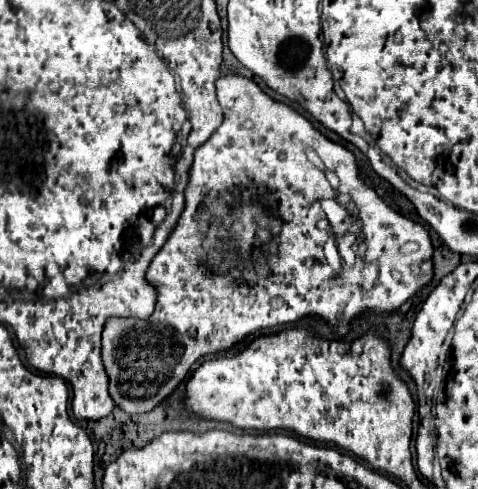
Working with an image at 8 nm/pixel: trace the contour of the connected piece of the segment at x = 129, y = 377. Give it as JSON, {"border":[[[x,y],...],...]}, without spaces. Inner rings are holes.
{"border":[[[238,74],[220,76],[216,80],[216,96],[224,110],[224,122],[208,138],[208,142],[196,148],[192,166],[188,170],[190,180],[184,190],[184,198],[186,198],[184,212],[180,214],[178,224],[170,232],[166,244],[154,256],[146,272],[146,280],[156,288],[156,308],[146,324],[144,320],[134,320],[134,318],[108,318],[104,324],[102,360],[104,360],[104,370],[108,372],[108,392],[114,404],[130,416],[146,414],[154,410],[164,398],[168,398],[178,388],[178,384],[192,370],[194,362],[204,356],[213,356],[220,351],[232,350],[237,346],[236,344],[244,343],[249,336],[254,336],[262,330],[294,324],[304,318],[324,320],[326,324],[330,324],[332,332],[336,332],[340,338],[348,336],[352,330],[352,320],[360,318],[362,314],[384,316],[384,314],[396,312],[418,290],[428,286],[434,276],[434,270],[432,270],[434,250],[432,250],[430,232],[424,226],[396,214],[376,194],[374,186],[366,184],[360,178],[356,156],[350,150],[322,136],[304,116],[300,116],[290,106],[272,100],[252,80],[244,76],[238,76]],[[306,152],[314,152],[314,160],[310,160]],[[326,172],[334,172],[338,176],[340,186],[336,190],[328,182]],[[240,176],[252,176],[254,184],[260,184],[270,192],[278,192],[280,218],[284,220],[284,228],[278,242],[278,254],[274,254],[268,262],[268,270],[272,272],[270,280],[260,282],[260,286],[252,286],[248,296],[240,294],[240,288],[234,282],[234,270],[224,272],[222,276],[214,276],[210,274],[208,266],[198,266],[202,260],[206,260],[206,250],[204,250],[206,222],[192,220],[204,196],[216,196],[218,192],[230,186],[240,186],[240,182],[244,180]],[[332,192],[348,194],[350,206],[354,208],[358,206],[358,220],[364,232],[364,240],[368,244],[363,262],[376,262],[376,284],[368,290],[360,290],[358,286],[352,284],[352,272],[348,272],[348,266],[344,266],[342,274],[338,276],[326,262],[324,244],[328,240],[328,232],[320,230],[318,222],[326,218],[320,206],[320,200],[332,198]]]}

